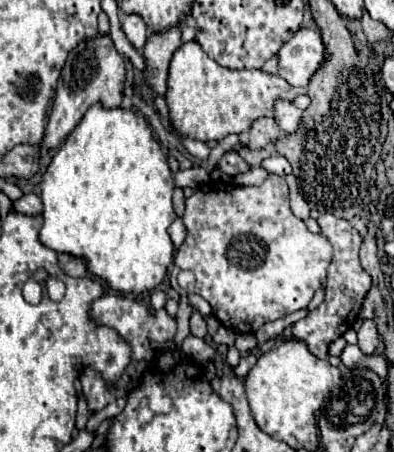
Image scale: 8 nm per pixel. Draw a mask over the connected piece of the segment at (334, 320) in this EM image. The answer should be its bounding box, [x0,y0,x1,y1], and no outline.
[293,213,371,359]

